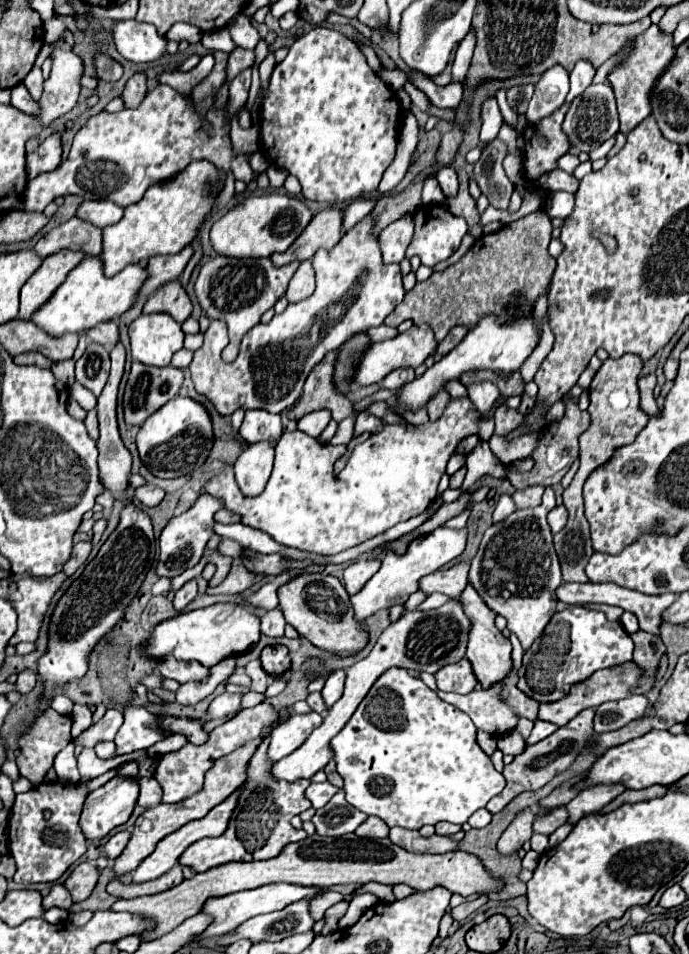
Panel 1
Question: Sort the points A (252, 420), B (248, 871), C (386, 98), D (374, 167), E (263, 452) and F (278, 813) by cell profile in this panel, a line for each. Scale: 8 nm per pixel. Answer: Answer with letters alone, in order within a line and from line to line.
A
B
C D
E
F

